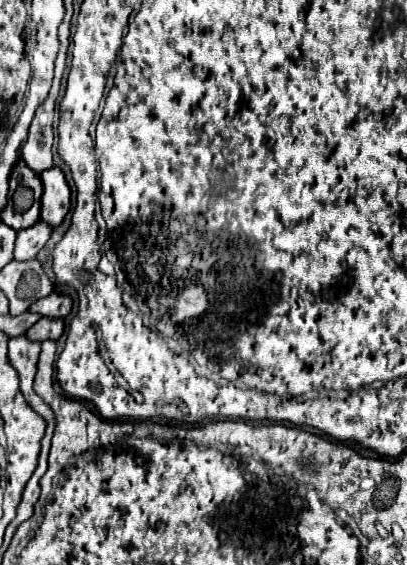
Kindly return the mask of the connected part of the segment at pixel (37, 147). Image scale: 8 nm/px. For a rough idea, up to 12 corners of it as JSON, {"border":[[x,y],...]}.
{"border":[[71,18],[59,26],[59,56],[47,100],[37,108],[23,146],[35,172],[53,166],[53,114],[67,60]]}

